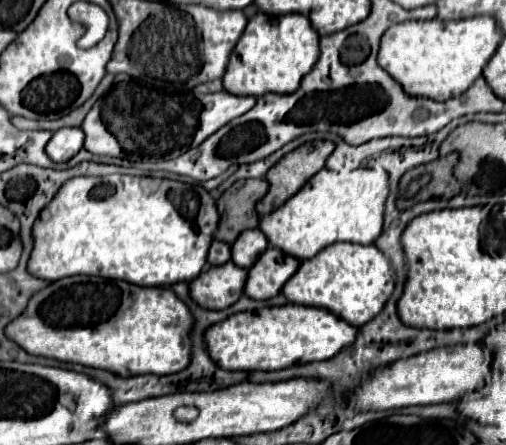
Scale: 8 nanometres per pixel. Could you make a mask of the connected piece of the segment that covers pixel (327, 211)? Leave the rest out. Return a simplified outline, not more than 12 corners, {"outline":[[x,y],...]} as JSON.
{"outline":[[384,169],[316,173],[260,219],[272,247],[310,259],[380,237]]}

